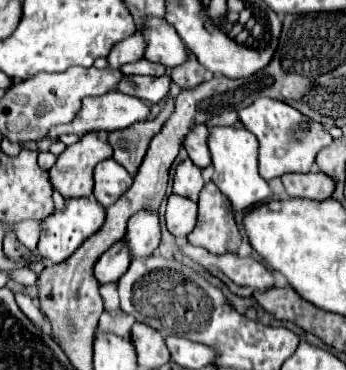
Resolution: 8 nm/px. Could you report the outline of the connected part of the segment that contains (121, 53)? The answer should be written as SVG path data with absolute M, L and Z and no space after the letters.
M136 32L134 36L118 42L118 44L112 48L112 52L106 56L108 66L110 66L110 68L120 68L122 64L136 62L136 60L144 58L144 48L146 48L144 42L146 42L146 40L144 40L144 36L140 36L140 32Z

